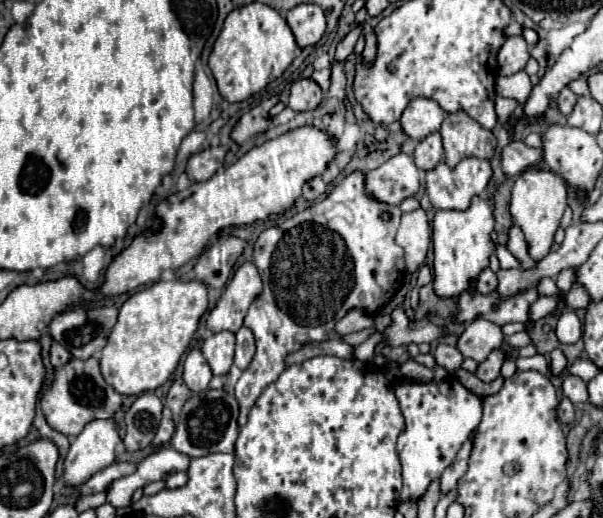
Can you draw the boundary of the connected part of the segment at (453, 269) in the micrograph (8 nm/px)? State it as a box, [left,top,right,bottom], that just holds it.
[433,196,495,300]

